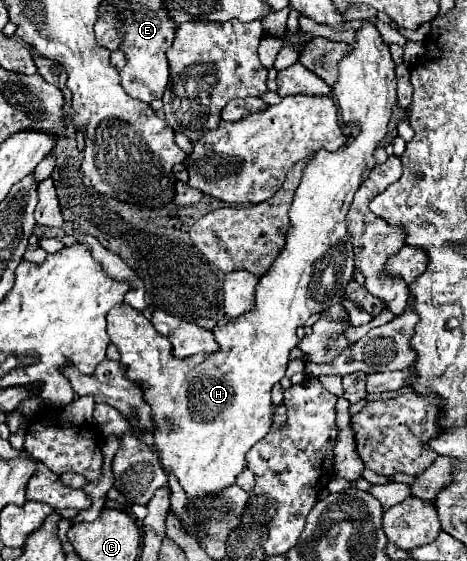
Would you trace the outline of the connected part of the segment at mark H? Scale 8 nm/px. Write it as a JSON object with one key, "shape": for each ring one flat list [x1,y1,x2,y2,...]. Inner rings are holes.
{"shape":[[369,20,355,32,355,42,349,44,351,50,339,60,339,78,331,86,331,96,341,108,345,122,357,122,359,134,353,142,341,146,335,152,319,150,311,164,303,170,303,180,295,192,293,206,289,210,291,228,287,232,287,244,271,268,261,276,255,290,255,306,247,314,239,316,235,322,227,322,221,328,213,328,215,340,221,350,209,356,193,356,177,360,171,352,171,342,159,334,153,324,135,308,119,304,107,314,107,334,111,342,121,352,121,364,127,366,127,376,143,386,145,400,153,408,155,420,155,444,161,454,161,462,169,468,179,484,191,498,215,494,231,484,235,476,245,470,245,454,249,448,259,442,271,428,271,388,277,384,287,370,289,350,299,344,295,334,297,326,303,326,307,318,315,312,323,312,329,306,341,302,347,282,353,278,353,250,351,240,345,228,345,214,353,200,359,184,369,176,375,166,373,150,379,146,379,140,387,134,387,122,391,118,391,106,397,100,395,94,395,62,391,60,389,46,383,42,377,26]]}

